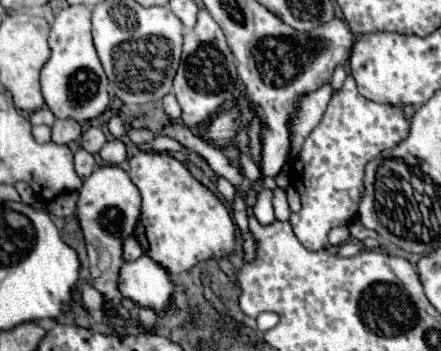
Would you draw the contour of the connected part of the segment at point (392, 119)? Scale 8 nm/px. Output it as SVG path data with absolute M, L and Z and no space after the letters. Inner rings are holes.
M346 77L342 89L332 95L320 123L312 129L308 139L304 139L300 155L290 169L290 183L300 193L302 203L302 209L292 213L290 225L306 249L324 249L332 227L354 223L358 203L364 195L364 167L382 151L404 141L408 131L410 123L400 107L374 103L362 97L354 77Z

